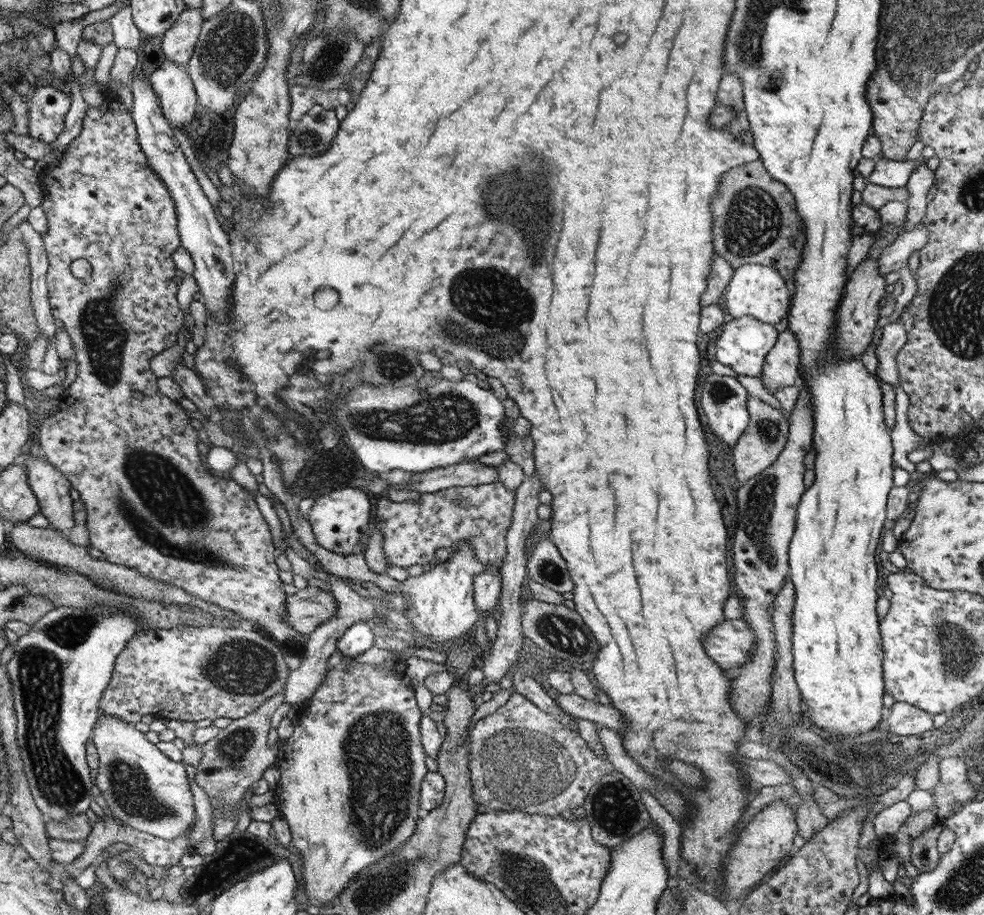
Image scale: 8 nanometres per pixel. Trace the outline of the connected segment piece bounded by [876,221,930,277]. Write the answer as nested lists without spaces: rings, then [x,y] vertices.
[[[922,221],[912,230],[898,235],[878,257],[877,271],[884,277],[889,272],[902,270],[907,265],[910,255],[926,246],[929,236],[929,228]]]

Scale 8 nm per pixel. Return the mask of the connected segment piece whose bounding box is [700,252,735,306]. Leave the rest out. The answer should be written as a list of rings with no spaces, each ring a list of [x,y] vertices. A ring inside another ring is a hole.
[[[714,252],[713,263],[707,280],[706,290],[700,297],[700,304],[708,306],[722,302],[723,294],[727,290],[727,284],[735,269],[724,257]]]

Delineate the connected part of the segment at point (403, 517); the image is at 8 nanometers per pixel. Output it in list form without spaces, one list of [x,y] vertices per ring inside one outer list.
[[[496,481],[478,486],[450,487],[434,493],[422,493],[420,501],[413,499],[403,502],[394,502],[390,499],[381,499],[376,505],[375,528],[383,532],[384,552],[388,565],[408,568],[413,564],[428,564],[436,560],[438,548],[455,551],[462,543],[473,546],[475,557],[483,565],[498,565],[503,563],[505,556],[505,536],[510,528],[511,516],[515,505],[516,490],[508,490],[505,484]]]

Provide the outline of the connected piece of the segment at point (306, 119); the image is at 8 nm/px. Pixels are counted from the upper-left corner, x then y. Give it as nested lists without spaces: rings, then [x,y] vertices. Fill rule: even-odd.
[[[322,105],[314,106],[295,124],[290,140],[290,153],[296,156],[322,156],[337,138],[340,125],[334,109],[326,110]]]

